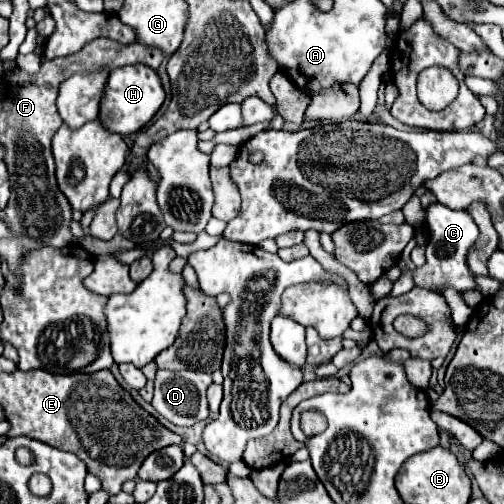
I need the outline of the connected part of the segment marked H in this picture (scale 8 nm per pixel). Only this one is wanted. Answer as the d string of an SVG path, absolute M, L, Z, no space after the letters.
M137 64L123 66L113 70L113 74L109 74L107 78L97 120L107 132L129 136L139 132L155 116L163 100L165 100L165 92L155 70L151 70L149 66L137 66Z

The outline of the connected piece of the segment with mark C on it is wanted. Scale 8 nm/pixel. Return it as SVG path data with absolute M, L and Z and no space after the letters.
M435 202L435 204L427 206L427 226L431 230L431 240L425 246L427 262L425 262L425 266L421 266L421 268L417 268L413 272L415 286L433 290L437 294L443 294L443 290L447 286L455 288L455 290L477 288L473 276L471 276L471 272L469 272L469 268L465 264L467 252L469 252L469 248L475 244L475 240L479 236L477 224L469 216L469 212L465 212L465 210L457 212L457 210L451 210L451 208L443 206L443 204L439 204L439 202Z

